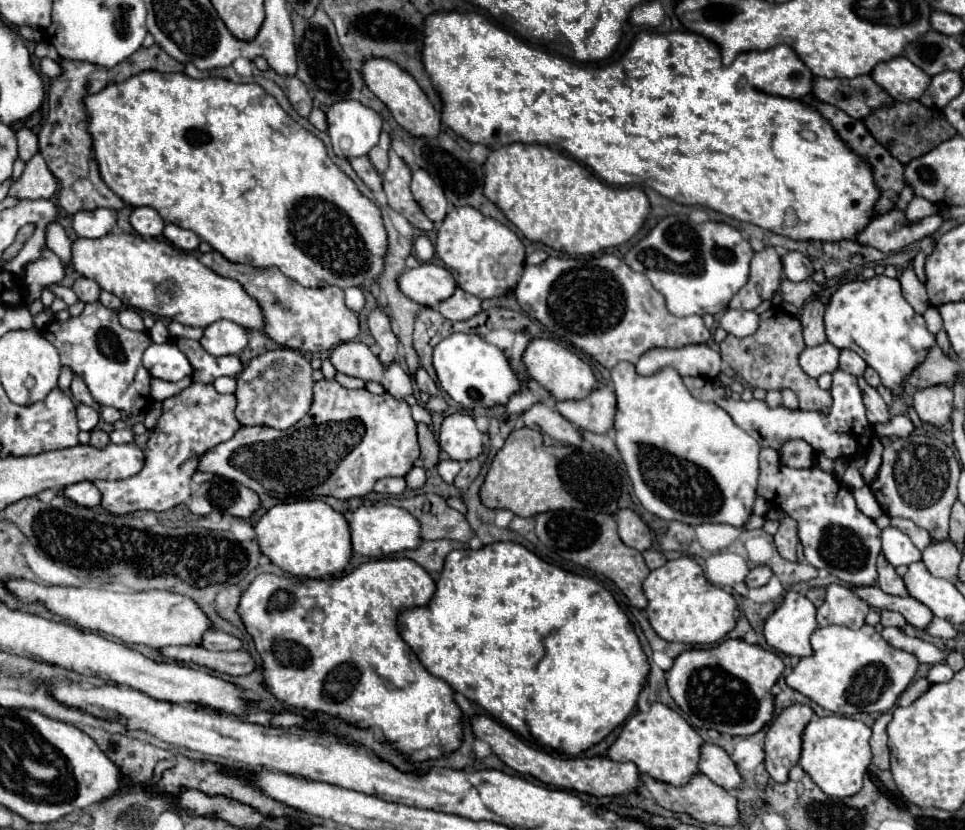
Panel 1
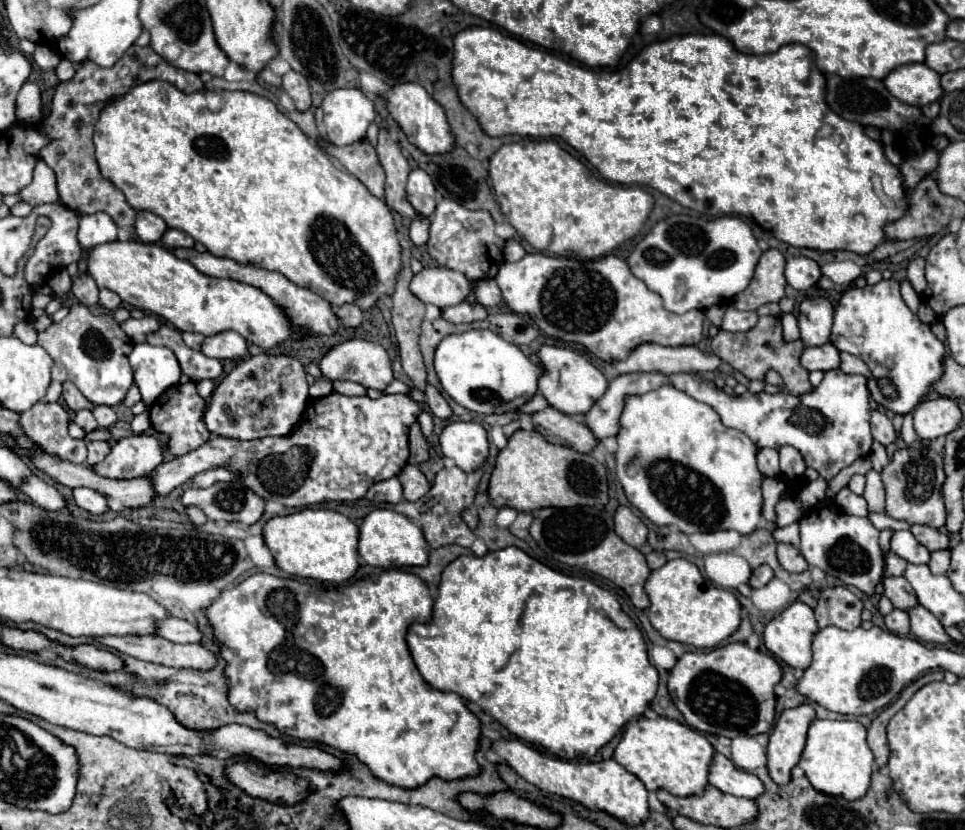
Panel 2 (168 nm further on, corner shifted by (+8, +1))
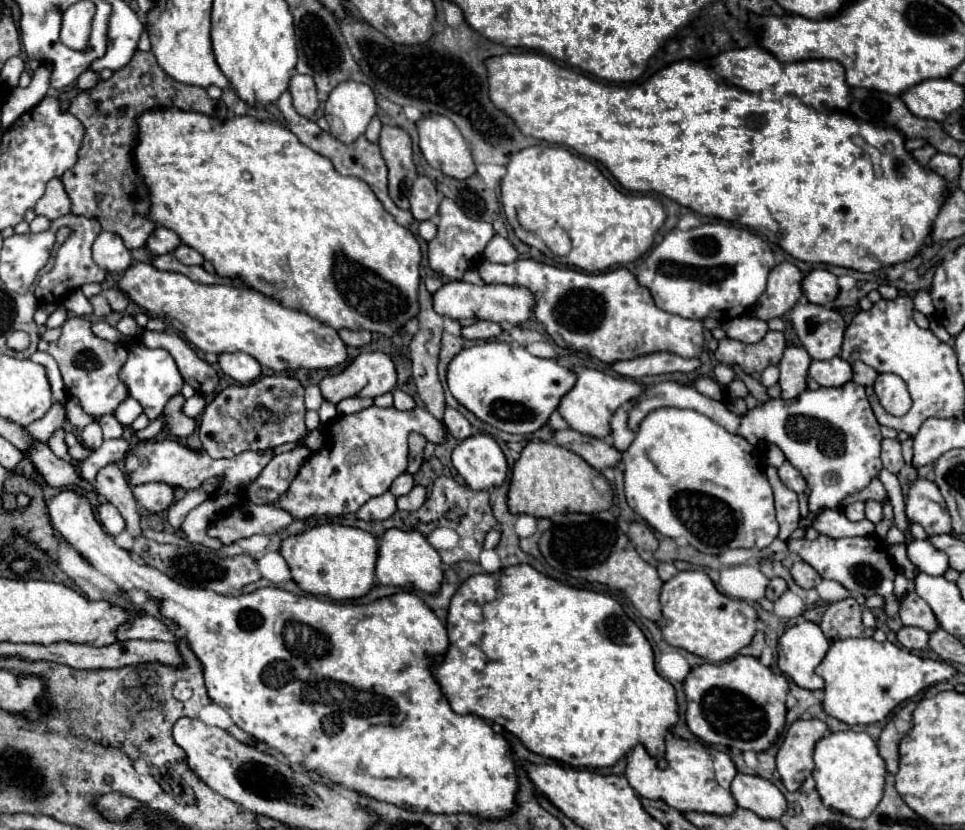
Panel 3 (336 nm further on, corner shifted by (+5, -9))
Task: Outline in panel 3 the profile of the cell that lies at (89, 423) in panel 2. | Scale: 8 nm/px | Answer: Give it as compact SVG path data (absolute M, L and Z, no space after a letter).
M97 422L89 424L87 428L83 428L81 432L81 442L89 448L89 450L95 450L97 446L101 446L103 442L103 434L101 434L101 426Z

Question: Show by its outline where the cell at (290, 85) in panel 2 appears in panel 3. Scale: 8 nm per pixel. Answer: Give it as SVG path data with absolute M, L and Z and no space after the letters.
M295 74L291 78L291 84L289 84L289 92L293 96L293 106L295 110L305 116L305 118L311 118L319 106L319 100L317 100L317 88L315 88L315 82L313 78L309 78L307 74Z

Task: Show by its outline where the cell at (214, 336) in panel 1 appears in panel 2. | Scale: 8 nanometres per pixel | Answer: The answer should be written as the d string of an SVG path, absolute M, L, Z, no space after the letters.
M218 332L218 336L206 336L202 342L202 352L210 358L242 358L248 352L246 340L238 332Z

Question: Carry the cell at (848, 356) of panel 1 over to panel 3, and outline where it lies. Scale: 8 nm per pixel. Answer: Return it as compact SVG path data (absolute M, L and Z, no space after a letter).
M863 362L853 364L853 382L861 384L861 386L871 386L875 380L877 380L877 372L871 366L867 366Z

